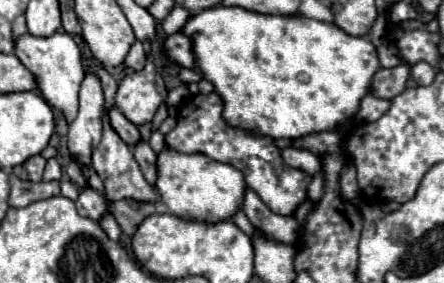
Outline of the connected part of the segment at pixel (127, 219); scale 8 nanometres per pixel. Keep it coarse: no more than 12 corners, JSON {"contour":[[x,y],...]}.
{"contour":[[115,200],[113,216],[127,236],[155,212],[153,202]]}

